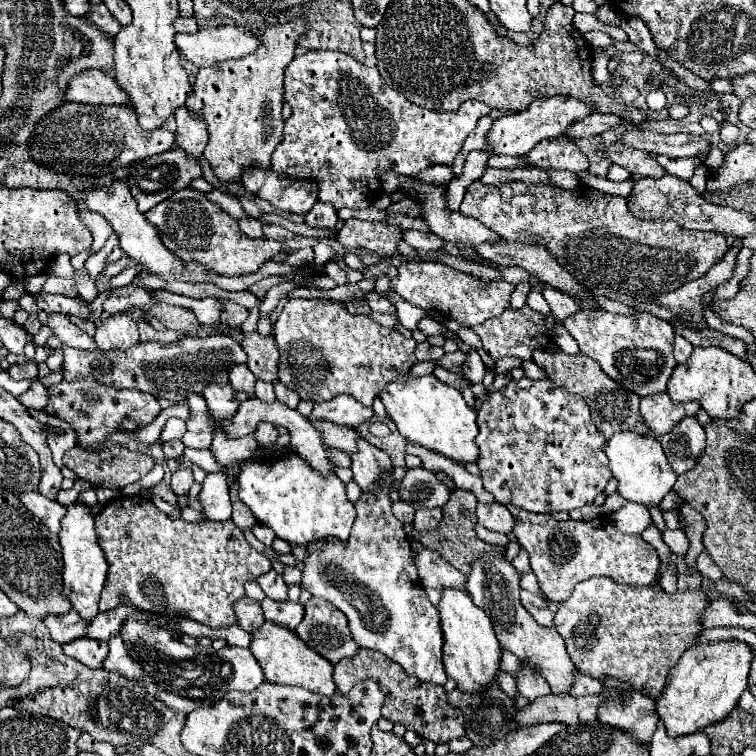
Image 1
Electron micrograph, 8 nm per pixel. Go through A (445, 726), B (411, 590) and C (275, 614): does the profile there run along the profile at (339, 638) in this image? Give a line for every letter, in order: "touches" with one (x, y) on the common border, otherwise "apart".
A: touches (347, 657)
B: touches (343, 615)
C: touches (301, 618)

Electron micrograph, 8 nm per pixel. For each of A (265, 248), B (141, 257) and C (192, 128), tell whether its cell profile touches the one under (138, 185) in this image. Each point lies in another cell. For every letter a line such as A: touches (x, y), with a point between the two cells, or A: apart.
A: touches (165, 198)
B: touches (133, 197)
C: touches (185, 152)

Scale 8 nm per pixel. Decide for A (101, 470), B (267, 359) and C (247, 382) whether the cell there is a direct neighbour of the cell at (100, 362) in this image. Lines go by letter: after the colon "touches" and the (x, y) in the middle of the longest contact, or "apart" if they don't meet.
A: apart
B: touches (245, 353)
C: touches (233, 366)

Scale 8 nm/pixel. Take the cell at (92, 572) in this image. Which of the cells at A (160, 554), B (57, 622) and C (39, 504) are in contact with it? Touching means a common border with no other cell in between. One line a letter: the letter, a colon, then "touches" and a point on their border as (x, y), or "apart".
A: touches (106, 561)
B: touches (79, 614)
C: touches (61, 520)

